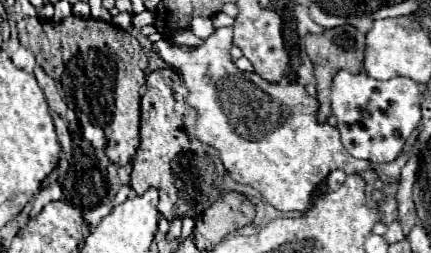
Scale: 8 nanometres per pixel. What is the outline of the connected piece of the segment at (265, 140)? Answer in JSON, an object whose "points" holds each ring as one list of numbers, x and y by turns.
{"points":[[232,27,216,29,214,35,210,35,200,47,194,49,182,49,170,39,160,39,152,43,152,51,162,61,166,61,168,65,176,67,182,73,182,79,190,91,186,103,198,115,194,123,194,137,218,149,220,159,234,181,258,189,262,197,278,211,304,213,310,209,312,191,328,177,330,171,342,169,344,173,362,173,372,169,370,161,356,159,346,151,336,127,330,127,326,123,320,125,314,115,304,115,304,109,316,109,318,101,310,97,302,85,268,83,256,73,240,71,230,59,230,47,232,47]]}

